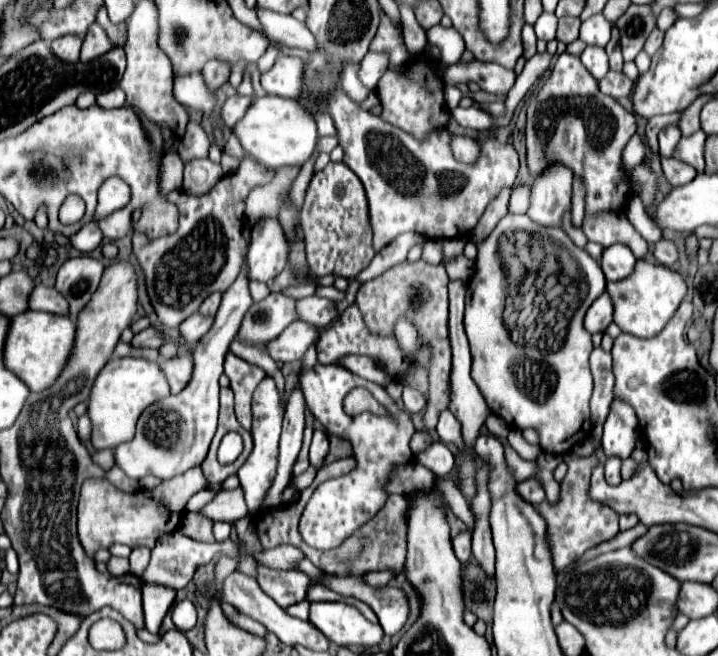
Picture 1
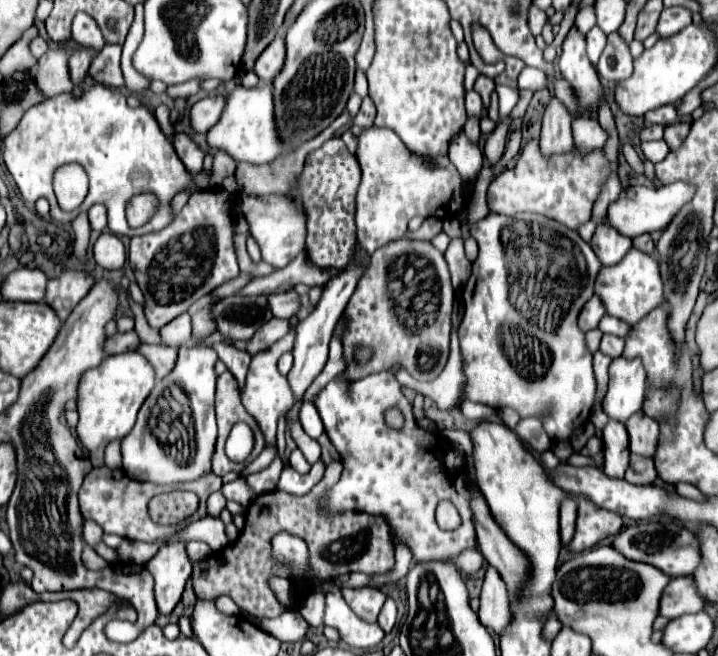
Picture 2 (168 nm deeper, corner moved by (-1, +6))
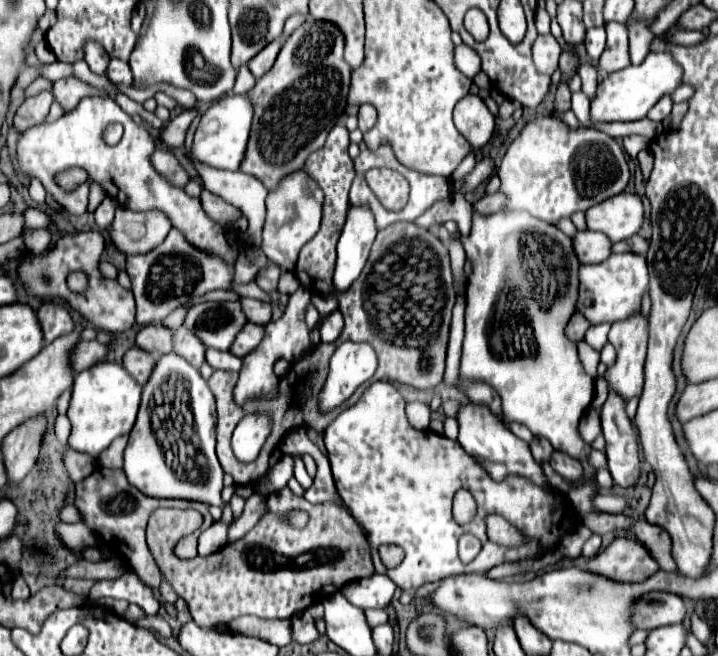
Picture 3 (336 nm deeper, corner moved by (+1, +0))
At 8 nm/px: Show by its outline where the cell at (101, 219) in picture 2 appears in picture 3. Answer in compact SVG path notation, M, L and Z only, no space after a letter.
M106 196L106 198L102 200L102 204L100 204L100 206L96 208L96 212L94 212L96 222L98 222L100 228L108 228L108 226L112 224L116 208L118 208L118 202L114 202L110 196Z

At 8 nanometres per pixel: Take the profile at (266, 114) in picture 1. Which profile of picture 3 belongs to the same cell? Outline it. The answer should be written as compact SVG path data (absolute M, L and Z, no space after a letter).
M226 94L218 102L214 102L200 118L200 124L194 132L192 148L190 148L190 158L198 160L200 164L212 166L212 168L222 168L222 170L236 170L244 150L246 150L246 140L250 132L250 120L252 120L252 104L246 100L246 96L236 96L236 94Z

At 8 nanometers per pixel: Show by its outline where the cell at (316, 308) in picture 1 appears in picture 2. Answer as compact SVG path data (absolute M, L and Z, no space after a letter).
M294 290L284 292L284 294L272 294L272 296L268 296L268 300L270 300L274 316L278 316L278 318L292 318L300 310L300 298Z

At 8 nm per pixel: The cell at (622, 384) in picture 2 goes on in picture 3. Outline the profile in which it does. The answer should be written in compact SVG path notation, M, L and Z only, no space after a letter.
M642 310L634 312L626 320L614 322L610 328L610 334L608 334L608 342L618 352L616 364L610 370L606 370L606 374L604 374L610 388L614 388L626 400L640 396L642 386L644 386L644 360L646 360L646 342L648 342L648 320L646 320L646 316L642 316Z

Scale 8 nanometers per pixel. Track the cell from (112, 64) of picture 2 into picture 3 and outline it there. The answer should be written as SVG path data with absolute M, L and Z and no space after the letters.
M110 60L108 66L108 80L112 82L124 82L124 84L132 84L132 70L126 62L122 60Z

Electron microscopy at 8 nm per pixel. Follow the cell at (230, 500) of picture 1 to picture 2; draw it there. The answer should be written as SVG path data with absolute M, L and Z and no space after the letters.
M276 456L266 470L262 470L262 472L258 472L258 474L246 476L246 484L248 484L256 494L272 492L272 490L276 488L276 478L280 476L282 466L284 466L284 462L280 460L280 456Z

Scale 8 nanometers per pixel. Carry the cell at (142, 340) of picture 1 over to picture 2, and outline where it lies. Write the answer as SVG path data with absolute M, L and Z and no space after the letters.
M134 330L124 332L124 334L116 334L112 338L108 338L106 342L106 354L124 354L124 352L132 352L140 346L140 338Z

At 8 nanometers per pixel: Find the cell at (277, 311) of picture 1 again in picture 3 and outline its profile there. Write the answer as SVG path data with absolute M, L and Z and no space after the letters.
M204 302L188 308L184 326L192 330L206 348L230 350L234 336L246 324L238 302Z

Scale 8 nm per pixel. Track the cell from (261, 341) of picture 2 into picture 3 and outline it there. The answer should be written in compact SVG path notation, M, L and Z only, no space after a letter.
M246 322L242 326L242 330L238 332L238 336L234 338L230 352L238 358L244 358L248 352L252 352L260 344L260 340L262 340L262 326Z

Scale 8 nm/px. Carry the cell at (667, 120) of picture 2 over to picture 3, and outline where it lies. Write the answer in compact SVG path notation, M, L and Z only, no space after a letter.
M662 96L662 98L654 104L654 108L648 112L648 118L650 118L650 120L664 120L664 118L670 116L670 110L672 110L672 100L670 100L670 96Z

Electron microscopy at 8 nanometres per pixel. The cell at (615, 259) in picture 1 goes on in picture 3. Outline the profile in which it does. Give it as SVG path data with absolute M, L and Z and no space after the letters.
M592 230L576 232L576 236L572 238L572 244L582 264L598 264L612 254L610 252L612 242L606 236L602 236L602 232L592 232Z

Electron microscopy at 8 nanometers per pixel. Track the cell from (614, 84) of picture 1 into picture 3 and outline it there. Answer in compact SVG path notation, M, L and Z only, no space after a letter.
M610 22L610 24L606 24L606 34L608 34L608 42L606 42L606 50L602 52L602 56L598 60L598 68L602 72L610 74L610 72L618 72L618 70L630 66L628 32L626 32L624 24Z

